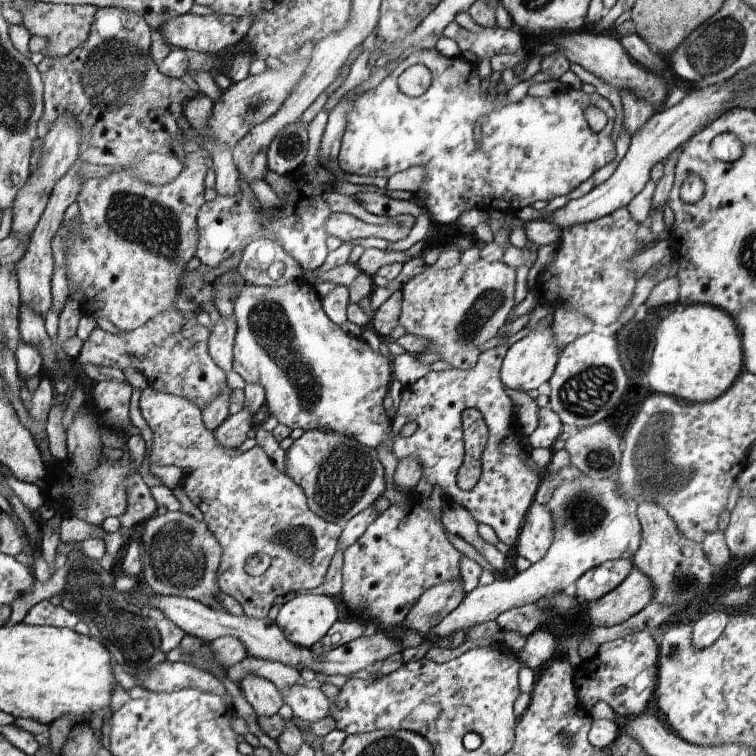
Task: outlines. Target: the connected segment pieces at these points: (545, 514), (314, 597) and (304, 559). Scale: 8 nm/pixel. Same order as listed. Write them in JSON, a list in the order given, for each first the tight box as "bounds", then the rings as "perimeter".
[{"bounds":[516,500,556,563],"perimeter":[[[535,500],[529,510],[528,518],[522,526],[519,540],[516,542],[518,556],[531,563],[537,563],[549,552],[556,537],[556,520],[548,505]]]},{"bounds":[277,592,338,648],"perimeter":[[[307,592],[278,608],[277,625],[299,647],[311,648],[338,620],[338,608],[331,596]]]},{"bounds":[138,385,345,619],"perimeter":[[[148,385],[148,387],[141,392],[138,404],[142,418],[146,420],[146,424],[148,424],[150,430],[152,430],[153,445],[151,446],[150,464],[157,466],[173,464],[182,469],[186,466],[191,468],[191,472],[186,473],[186,476],[182,478],[182,485],[184,492],[186,492],[186,496],[188,496],[188,498],[201,510],[203,520],[208,523],[209,529],[214,533],[214,536],[218,539],[222,547],[223,557],[218,569],[218,582],[222,592],[229,594],[232,598],[236,598],[236,600],[240,602],[245,614],[249,617],[265,619],[268,617],[268,612],[270,612],[270,608],[273,606],[276,596],[286,594],[286,592],[298,592],[298,590],[308,591],[317,586],[326,586],[326,578],[330,578],[330,566],[334,566],[334,558],[338,558],[338,547],[341,545],[340,540],[342,533],[345,532],[343,529],[344,527],[335,522],[328,522],[320,515],[316,516],[316,514],[308,508],[309,503],[307,502],[305,491],[303,491],[302,487],[295,483],[289,475],[286,475],[286,451],[280,448],[279,442],[274,439],[272,432],[258,428],[255,436],[257,445],[247,452],[244,452],[244,454],[236,454],[238,449],[223,447],[220,440],[216,438],[216,434],[204,426],[202,411],[192,400],[155,391]]]}]

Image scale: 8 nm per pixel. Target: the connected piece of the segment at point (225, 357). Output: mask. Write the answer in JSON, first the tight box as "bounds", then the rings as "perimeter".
{"bounds":[209,316,237,372],"perimeter":[[[234,316],[222,319],[212,326],[209,336],[209,354],[225,372],[233,370],[233,348],[236,344],[237,320]]]}

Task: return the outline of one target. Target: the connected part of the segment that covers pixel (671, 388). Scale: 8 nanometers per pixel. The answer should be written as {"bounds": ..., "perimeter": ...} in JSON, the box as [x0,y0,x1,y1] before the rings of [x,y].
{"bounds":[648,305,744,403],"perimeter":[[[683,305],[662,319],[656,329],[656,348],[648,382],[652,390],[689,403],[710,402],[726,392],[744,370],[743,344],[735,320],[721,308]]]}

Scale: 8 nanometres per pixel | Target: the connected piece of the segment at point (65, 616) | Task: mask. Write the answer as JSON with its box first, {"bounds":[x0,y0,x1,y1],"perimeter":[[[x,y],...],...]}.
{"bounds":[21,599,80,628],"perimeter":[[[44,599],[28,609],[21,620],[26,625],[74,628],[80,615],[69,612],[54,600]]]}

